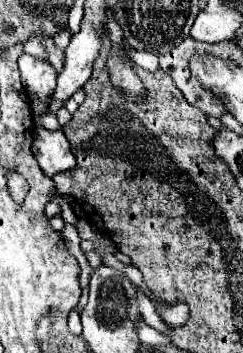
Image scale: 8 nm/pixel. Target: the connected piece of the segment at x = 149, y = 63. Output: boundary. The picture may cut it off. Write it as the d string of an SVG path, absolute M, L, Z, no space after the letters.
M129 50L129 56L133 56L133 62L149 72L155 72L159 68L159 58L155 54L149 54L149 52L137 52L137 50Z

